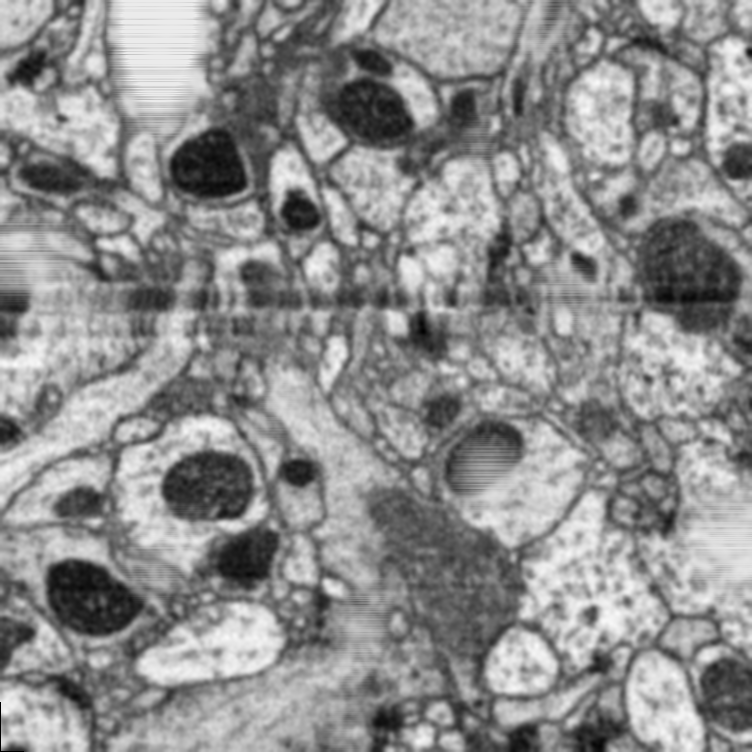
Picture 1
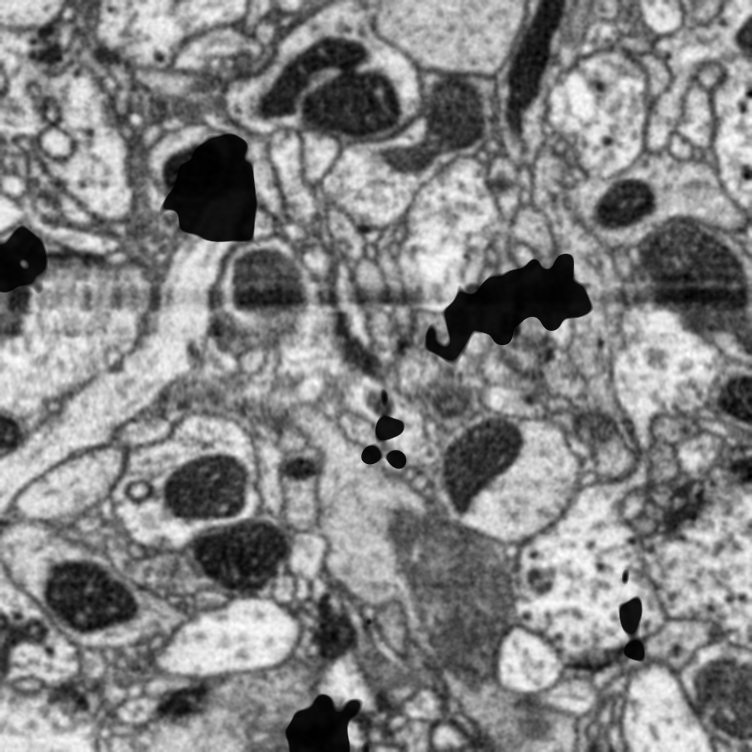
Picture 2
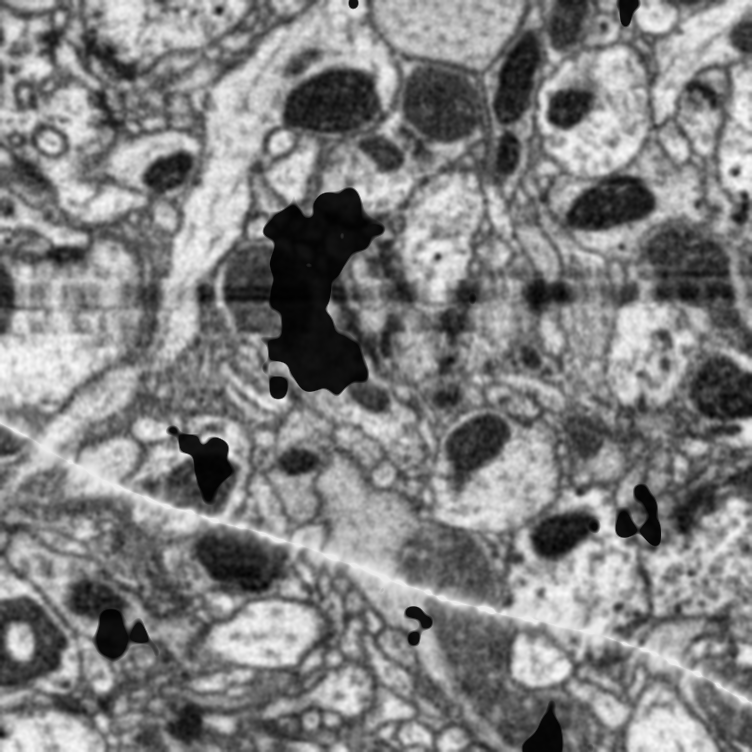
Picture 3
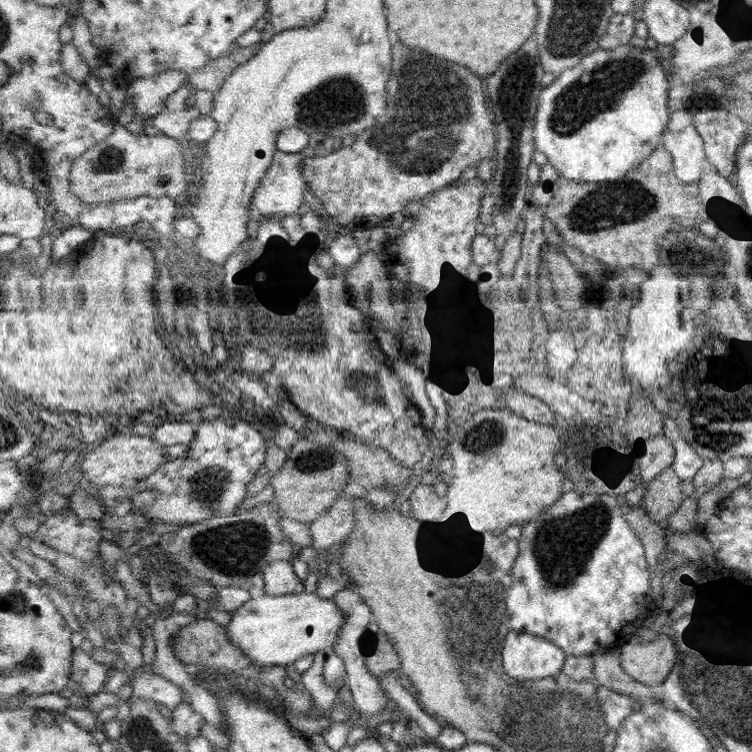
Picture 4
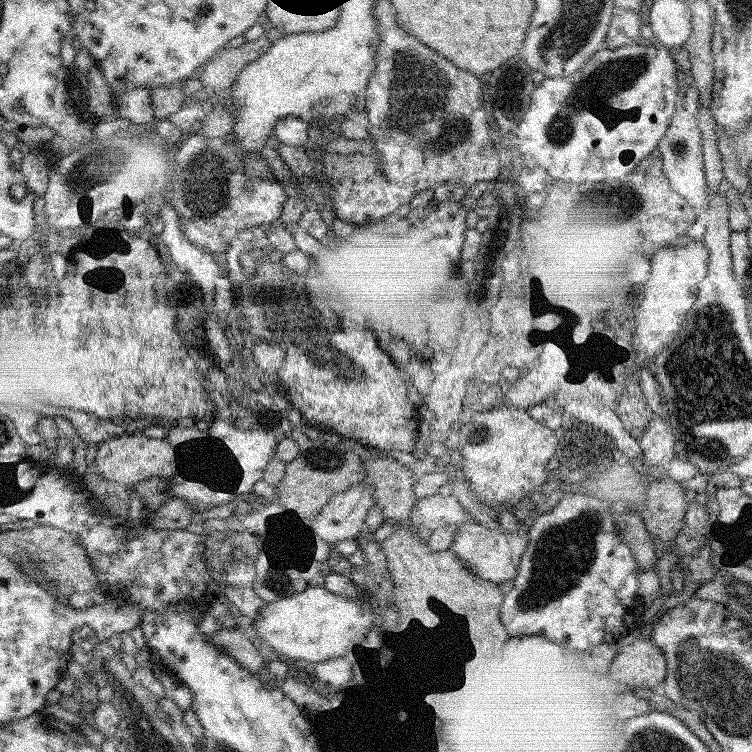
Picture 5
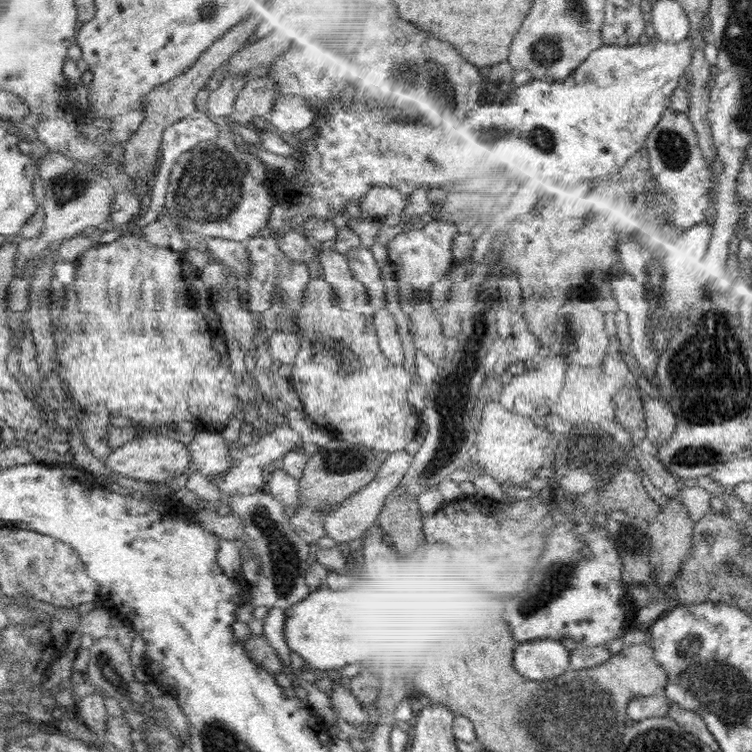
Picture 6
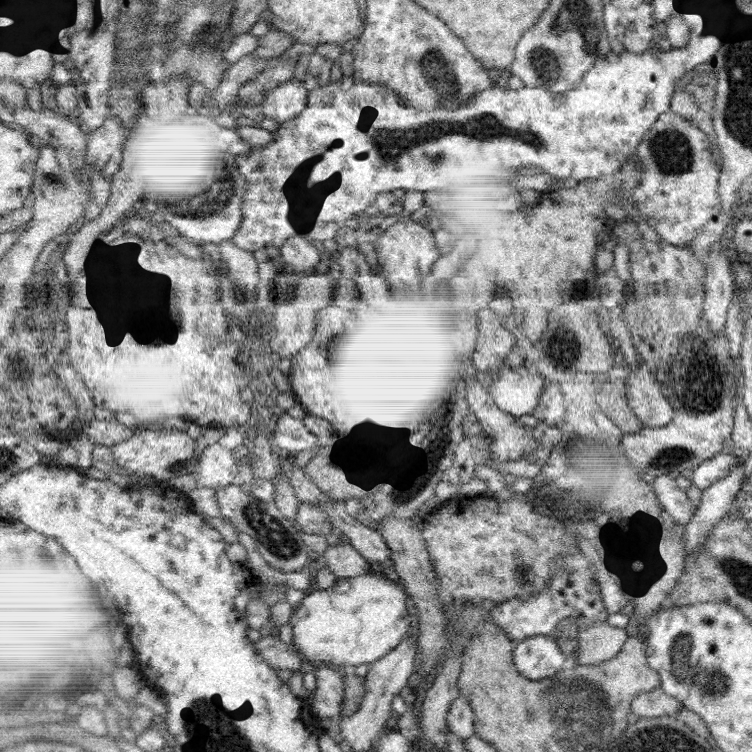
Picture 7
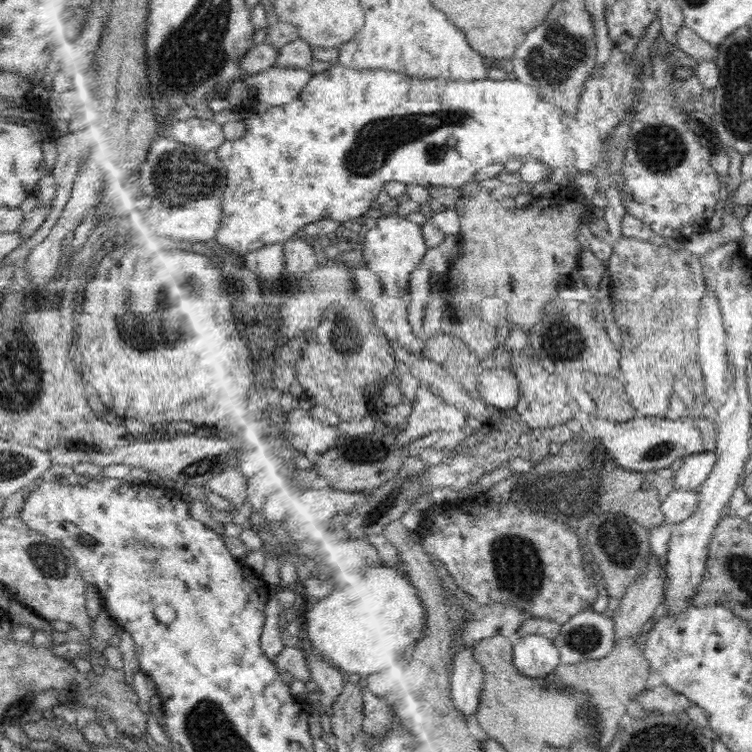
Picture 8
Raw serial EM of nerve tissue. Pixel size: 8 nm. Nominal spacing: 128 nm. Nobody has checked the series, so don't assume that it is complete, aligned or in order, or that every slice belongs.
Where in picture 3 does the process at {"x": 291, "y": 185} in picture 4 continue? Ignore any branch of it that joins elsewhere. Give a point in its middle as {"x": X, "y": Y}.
{"x": 290, "y": 177}

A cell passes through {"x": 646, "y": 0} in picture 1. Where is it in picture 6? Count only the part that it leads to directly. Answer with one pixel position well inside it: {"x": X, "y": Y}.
{"x": 669, "y": 21}

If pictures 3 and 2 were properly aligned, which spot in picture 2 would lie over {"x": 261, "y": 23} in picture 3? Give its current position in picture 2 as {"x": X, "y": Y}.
{"x": 268, "y": 26}

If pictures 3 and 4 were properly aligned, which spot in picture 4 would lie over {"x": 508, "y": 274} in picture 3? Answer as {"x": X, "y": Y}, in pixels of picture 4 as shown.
{"x": 515, "y": 277}

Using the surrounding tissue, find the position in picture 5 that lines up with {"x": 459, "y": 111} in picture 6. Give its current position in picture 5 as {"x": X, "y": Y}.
{"x": 465, "y": 112}

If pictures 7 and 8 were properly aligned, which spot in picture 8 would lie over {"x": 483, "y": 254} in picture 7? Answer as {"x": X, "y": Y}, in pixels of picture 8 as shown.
{"x": 480, "y": 248}

